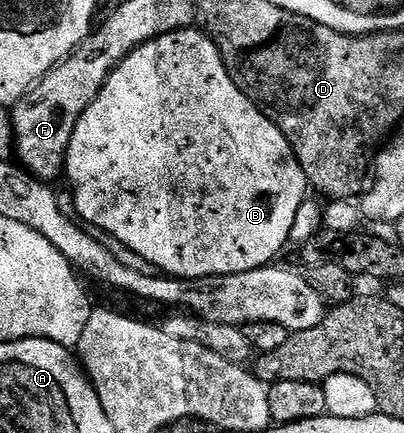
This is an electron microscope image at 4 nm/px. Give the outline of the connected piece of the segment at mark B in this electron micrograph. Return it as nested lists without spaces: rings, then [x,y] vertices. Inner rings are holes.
[[[195,27],[183,28],[146,42],[121,60],[117,68],[106,78],[98,98],[94,98],[94,102],[86,106],[82,118],[78,118],[74,126],[74,134],[70,138],[66,157],[66,180],[67,176],[72,183],[72,200],[76,203],[77,212],[75,215],[85,225],[93,224],[101,227],[102,230],[118,238],[123,246],[129,247],[134,254],[138,254],[145,265],[153,264],[148,266],[159,270],[163,275],[182,280],[242,274],[271,265],[275,261],[272,259],[284,247],[289,247],[294,218],[298,218],[298,210],[306,203],[304,191],[309,191],[310,188],[302,166],[290,142],[286,142],[282,130],[278,130],[278,126],[270,122],[268,115],[260,111],[250,98],[246,98],[246,94],[242,94],[238,86],[234,86],[222,62],[222,54],[218,46],[214,46],[212,39]]]

